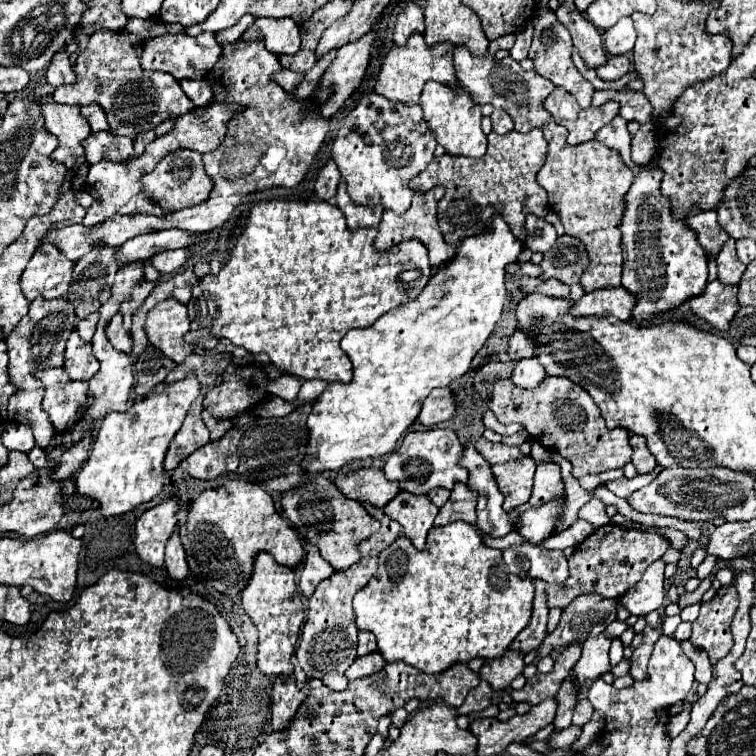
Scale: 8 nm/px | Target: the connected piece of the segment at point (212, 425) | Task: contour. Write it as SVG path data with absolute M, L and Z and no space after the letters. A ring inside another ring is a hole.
M203 409L201 415L204 423L209 429L210 441L218 440L232 427L232 422L228 422L228 427L225 427L225 422L216 420L209 413L208 409Z

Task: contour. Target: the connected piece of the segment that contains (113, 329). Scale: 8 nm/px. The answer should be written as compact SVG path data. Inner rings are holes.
M121 313L113 315L113 319L107 323L105 327L105 333L107 333L107 339L109 343L117 349L117 351L123 351L123 353L129 353L131 351L131 337L129 333L123 329L123 317Z

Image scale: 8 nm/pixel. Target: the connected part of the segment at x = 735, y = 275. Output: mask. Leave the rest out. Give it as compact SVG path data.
M729 239L725 243L725 247L721 249L721 255L715 261L717 261L717 269L719 269L719 281L725 285L739 285L747 265L737 259L733 239Z

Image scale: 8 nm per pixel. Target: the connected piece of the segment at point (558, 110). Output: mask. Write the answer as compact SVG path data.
M555 89L545 99L545 109L553 115L555 123L569 129L569 137L567 137L569 145L579 145L595 139L595 133L603 125L611 123L615 115L619 115L619 103L615 101L609 101L593 109L581 109L577 107L577 101L573 99L573 95L561 89Z

